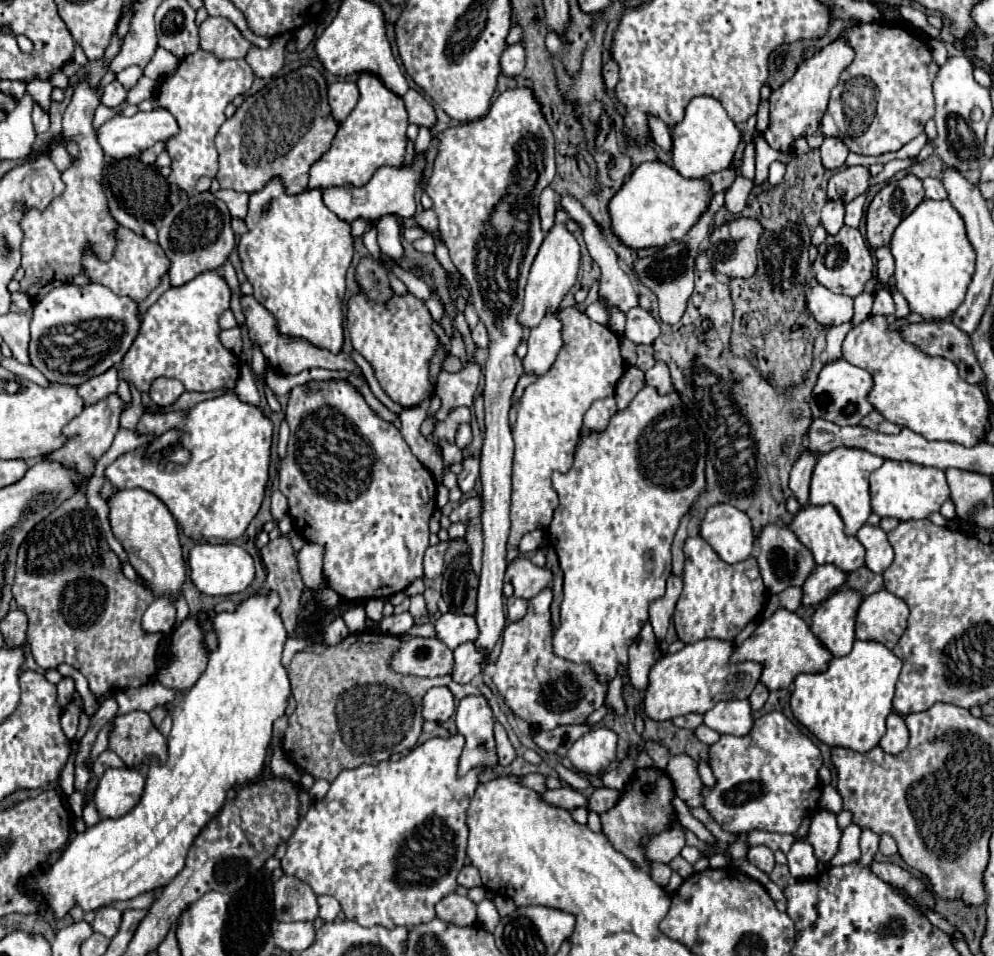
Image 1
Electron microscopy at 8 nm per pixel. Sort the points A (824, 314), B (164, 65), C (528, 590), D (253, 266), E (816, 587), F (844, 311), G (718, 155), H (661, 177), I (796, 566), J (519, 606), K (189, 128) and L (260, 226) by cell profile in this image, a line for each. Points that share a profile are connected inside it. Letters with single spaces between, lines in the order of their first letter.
A F
B
C
D L
E
G
H
I
J
K

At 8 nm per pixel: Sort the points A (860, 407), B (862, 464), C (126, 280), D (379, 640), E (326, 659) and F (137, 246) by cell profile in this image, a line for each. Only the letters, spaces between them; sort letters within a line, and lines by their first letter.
A
B
C F
D E

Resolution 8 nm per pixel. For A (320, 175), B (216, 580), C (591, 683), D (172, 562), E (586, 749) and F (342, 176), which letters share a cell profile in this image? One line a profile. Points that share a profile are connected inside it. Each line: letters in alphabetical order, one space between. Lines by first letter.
A F
B
C
D
E

